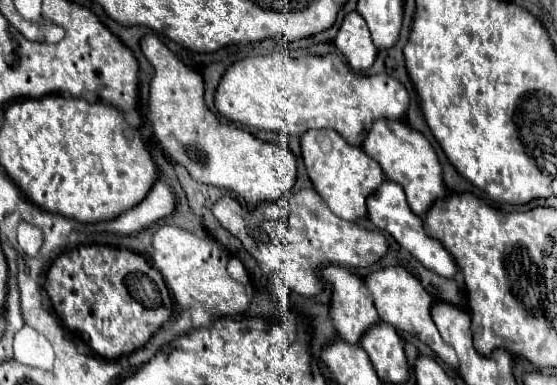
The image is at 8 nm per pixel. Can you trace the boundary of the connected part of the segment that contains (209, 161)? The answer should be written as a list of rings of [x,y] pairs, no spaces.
[[[155,35],[143,37],[141,51],[155,67],[149,97],[149,119],[155,137],[171,161],[181,163],[197,181],[235,191],[253,205],[261,201],[277,201],[295,185],[297,159],[289,149],[261,141],[243,129],[217,121],[215,113],[203,99],[203,77],[175,57]]]

